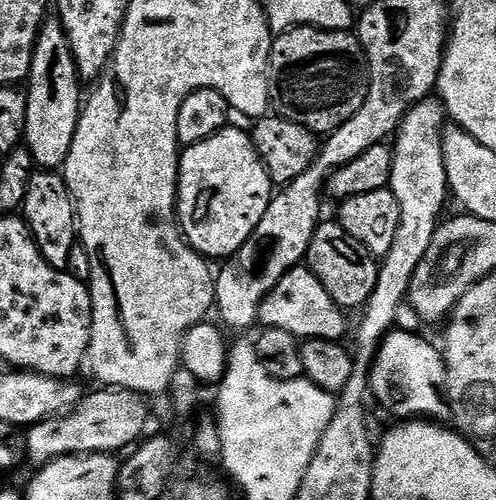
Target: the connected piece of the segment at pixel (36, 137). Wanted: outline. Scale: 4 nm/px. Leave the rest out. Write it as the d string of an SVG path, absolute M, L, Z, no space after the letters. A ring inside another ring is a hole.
M46 18L37 35L33 50L33 60L27 80L27 121L23 136L24 146L28 147L34 164L46 171L64 168L71 153L71 141L75 141L75 129L81 119L83 106L82 84L79 82L75 57L67 41L67 33L60 19Z

